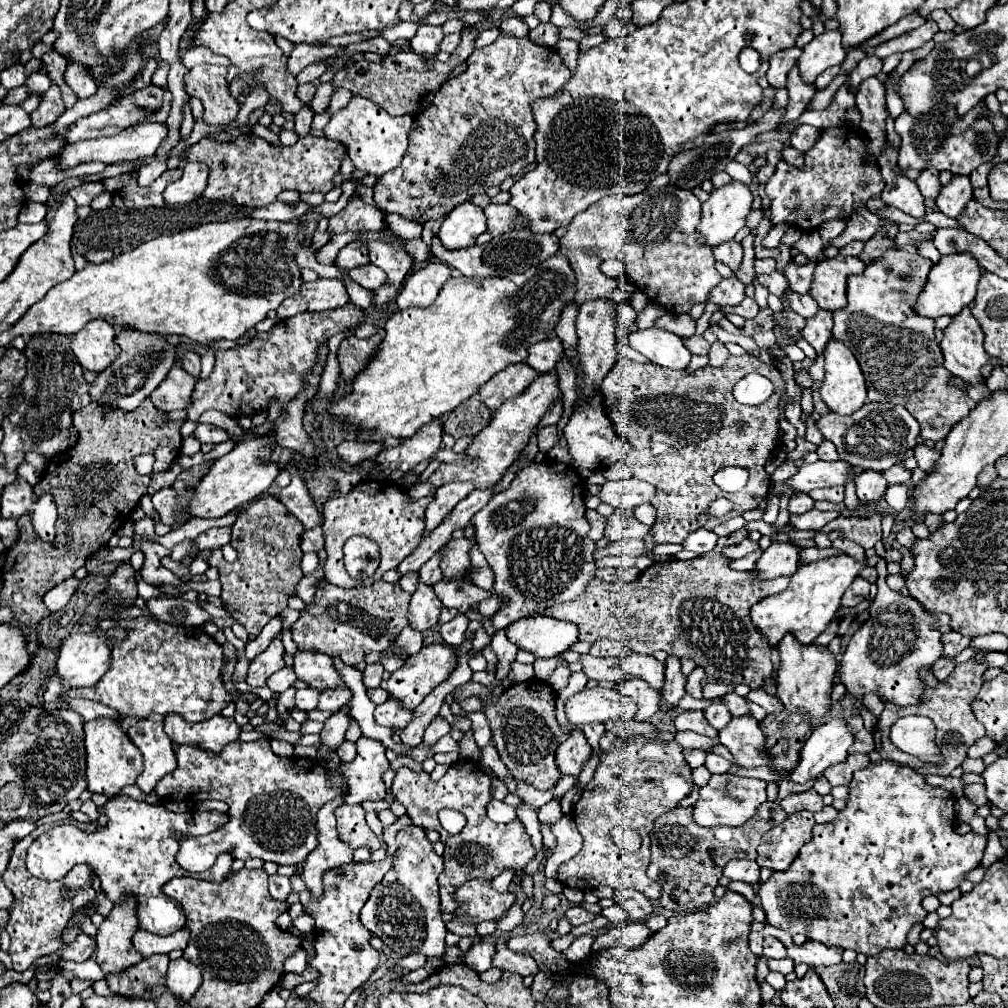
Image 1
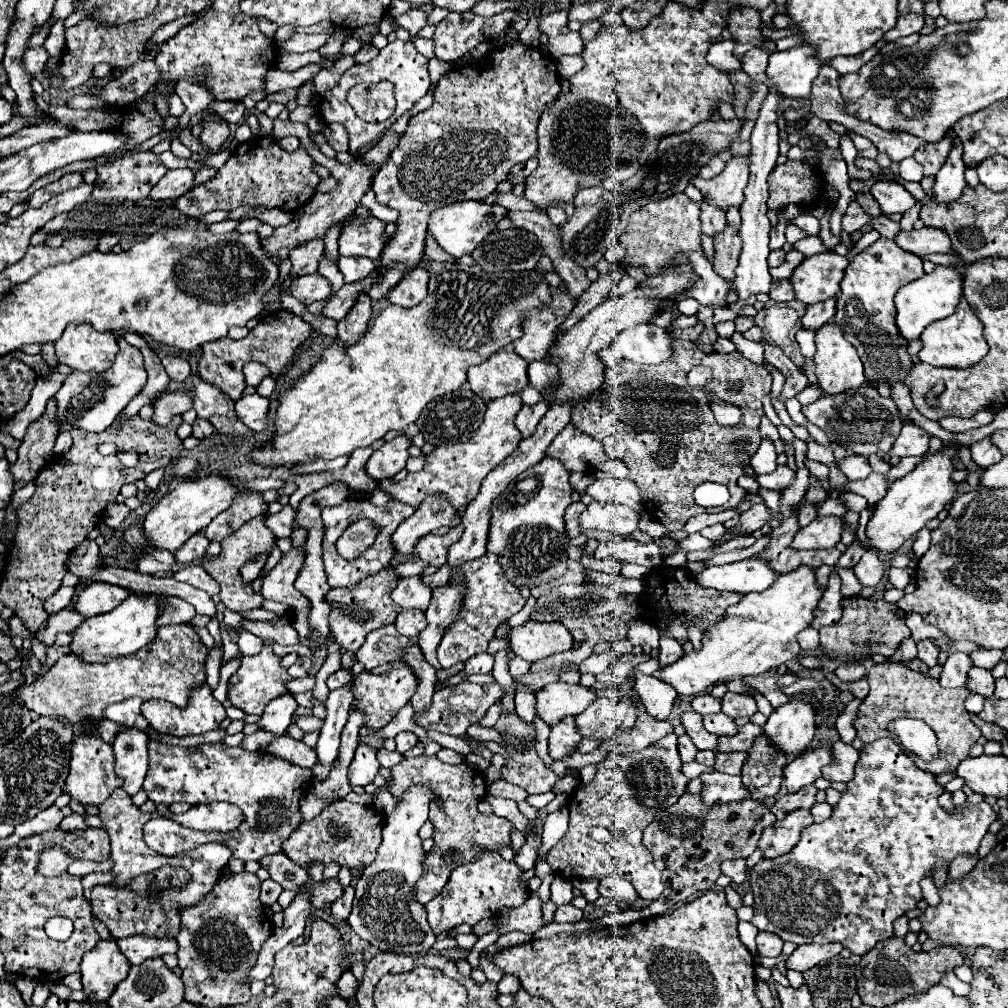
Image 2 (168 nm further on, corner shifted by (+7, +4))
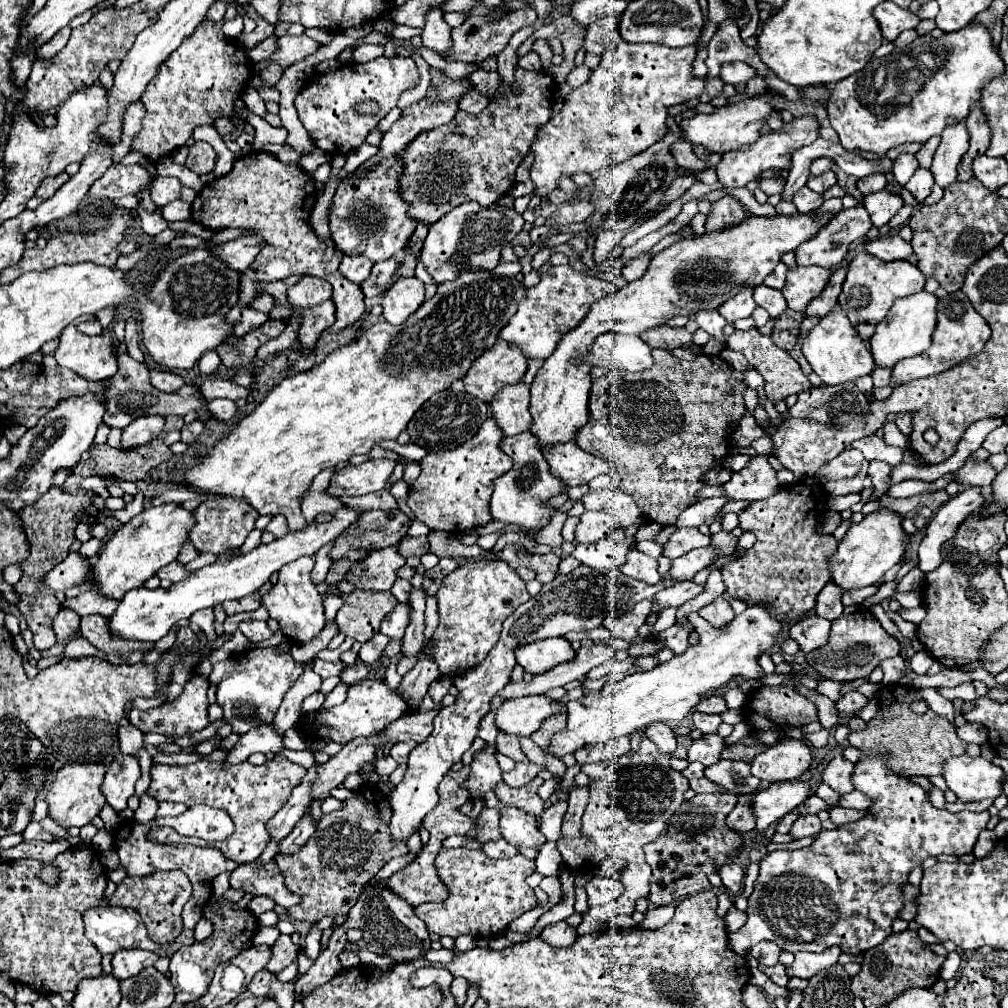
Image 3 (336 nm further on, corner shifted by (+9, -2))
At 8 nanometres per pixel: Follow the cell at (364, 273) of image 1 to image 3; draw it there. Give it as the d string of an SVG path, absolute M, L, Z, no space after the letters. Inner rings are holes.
M343 256L343 262L339 266L341 274L355 284L361 284L365 278L369 278L371 268L373 262L369 262L369 258L365 256Z

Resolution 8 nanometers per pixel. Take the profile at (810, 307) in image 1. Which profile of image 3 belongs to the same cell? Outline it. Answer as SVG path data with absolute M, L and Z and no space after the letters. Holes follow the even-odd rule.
M763 284L753 292L753 300L757 302L757 306L765 308L771 318L777 318L787 308L783 292L769 288L769 286L763 286Z

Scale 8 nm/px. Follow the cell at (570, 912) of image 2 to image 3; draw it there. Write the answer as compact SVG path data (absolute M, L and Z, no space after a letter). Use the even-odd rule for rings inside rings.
M565 922L545 926L539 936L543 942L547 942L553 948L569 948L577 940L577 932L571 926L567 926Z

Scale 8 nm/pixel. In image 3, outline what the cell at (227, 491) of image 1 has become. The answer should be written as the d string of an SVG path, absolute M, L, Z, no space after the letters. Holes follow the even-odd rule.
M181 504L155 506L133 516L109 540L105 540L103 548L97 554L97 560L93 562L93 574L89 578L97 592L105 598L121 600L125 592L141 588L151 576L157 574L159 568L177 558L179 548L185 544L187 534L193 528L193 522L193 512L185 510Z

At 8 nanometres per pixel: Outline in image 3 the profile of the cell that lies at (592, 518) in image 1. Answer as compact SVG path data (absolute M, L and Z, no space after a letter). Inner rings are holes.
M557 512L553 516L553 522L549 522L549 526L543 526L539 532L537 532L537 538L535 542L537 544L547 544L551 548L559 548L563 538L561 538L561 528L563 528L563 522L565 522L565 514L563 512Z

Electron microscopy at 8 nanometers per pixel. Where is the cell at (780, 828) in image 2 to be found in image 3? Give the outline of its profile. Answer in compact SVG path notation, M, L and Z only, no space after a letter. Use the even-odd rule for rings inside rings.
M799 816L791 828L791 836L795 840L799 838L805 838L805 836L813 836L813 834L819 834L821 832L821 820L819 816Z

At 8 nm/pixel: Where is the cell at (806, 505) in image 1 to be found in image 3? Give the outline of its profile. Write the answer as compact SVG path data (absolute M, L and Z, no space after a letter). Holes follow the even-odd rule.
M697 548L681 558L675 558L671 562L671 568L667 572L667 576L663 580L671 580L671 582L685 582L691 580L699 570L703 570L711 560L713 560L713 548Z

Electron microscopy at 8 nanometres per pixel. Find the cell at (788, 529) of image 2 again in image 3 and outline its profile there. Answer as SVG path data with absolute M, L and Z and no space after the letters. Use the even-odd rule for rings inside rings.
M803 478L791 486L783 486L773 498L751 502L739 512L743 532L753 532L757 542L743 558L721 568L727 594L751 604L769 606L773 616L799 620L815 608L815 598L829 582L828 559L837 540L831 534L817 532L817 518L825 512L823 486L815 478Z

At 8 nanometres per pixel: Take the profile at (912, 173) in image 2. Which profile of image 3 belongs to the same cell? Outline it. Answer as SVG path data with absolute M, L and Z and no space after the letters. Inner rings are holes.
M899 154L895 158L895 166L893 166L893 174L895 174L895 180L903 186L909 182L909 178L915 174L917 170L917 158L913 154Z

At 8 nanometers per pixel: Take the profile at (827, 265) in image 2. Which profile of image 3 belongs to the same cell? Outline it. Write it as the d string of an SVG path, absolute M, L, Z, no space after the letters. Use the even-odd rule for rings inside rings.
M795 266L787 272L787 282L783 288L783 296L787 300L789 310L805 312L809 302L821 294L821 290L829 284L831 270L821 266Z

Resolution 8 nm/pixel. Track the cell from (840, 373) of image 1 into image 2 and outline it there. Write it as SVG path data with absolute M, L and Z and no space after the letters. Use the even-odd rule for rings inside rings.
M825 324L815 334L817 354L813 358L817 366L819 388L827 396L837 396L851 388L865 384L863 364L857 350L843 338L843 332L835 324Z

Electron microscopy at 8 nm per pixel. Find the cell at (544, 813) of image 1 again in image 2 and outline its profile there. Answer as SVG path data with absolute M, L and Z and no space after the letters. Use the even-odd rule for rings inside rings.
M563 776L563 778L551 788L551 792L563 792L563 794L569 794L569 792L573 792L573 790L577 788L577 784L579 784L579 780L577 780L575 776Z

